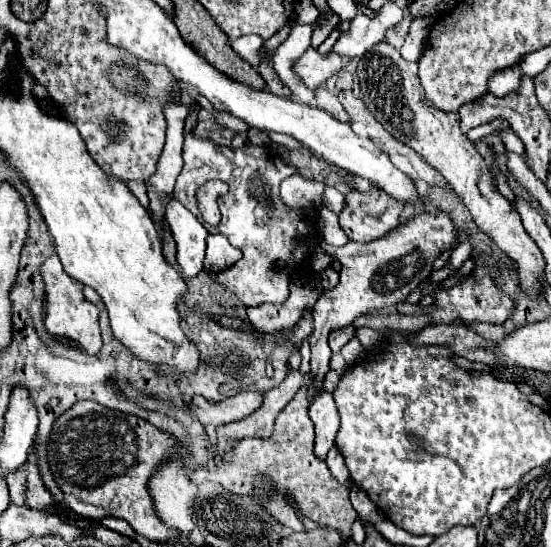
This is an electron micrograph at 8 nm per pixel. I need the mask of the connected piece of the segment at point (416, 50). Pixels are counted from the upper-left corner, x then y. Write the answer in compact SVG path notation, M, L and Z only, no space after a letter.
M414 18L412 20L410 32L406 36L406 42L400 48L400 54L402 54L404 60L418 62L420 52L422 52L422 46L426 42L426 34L430 32L430 26L432 26L432 20L428 20L428 18L424 18L424 20L422 18Z

